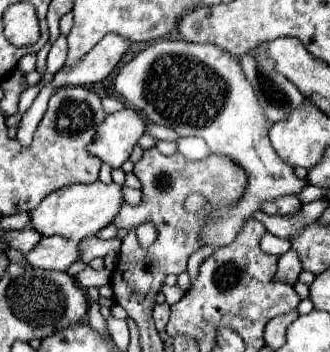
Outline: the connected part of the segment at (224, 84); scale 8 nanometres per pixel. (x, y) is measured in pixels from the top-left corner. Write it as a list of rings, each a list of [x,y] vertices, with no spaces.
[[[156,40],[118,70],[114,88],[130,108],[146,116],[150,122],[168,126],[180,136],[204,138],[214,154],[232,158],[248,172],[246,194],[232,204],[232,208],[214,210],[208,216],[208,224],[202,230],[204,244],[230,244],[236,238],[236,232],[244,226],[244,220],[260,210],[260,202],[284,194],[300,194],[304,186],[310,184],[308,180],[300,180],[292,166],[276,156],[268,140],[270,124],[264,120],[260,104],[256,104],[252,86],[244,80],[238,58],[214,44]]]

